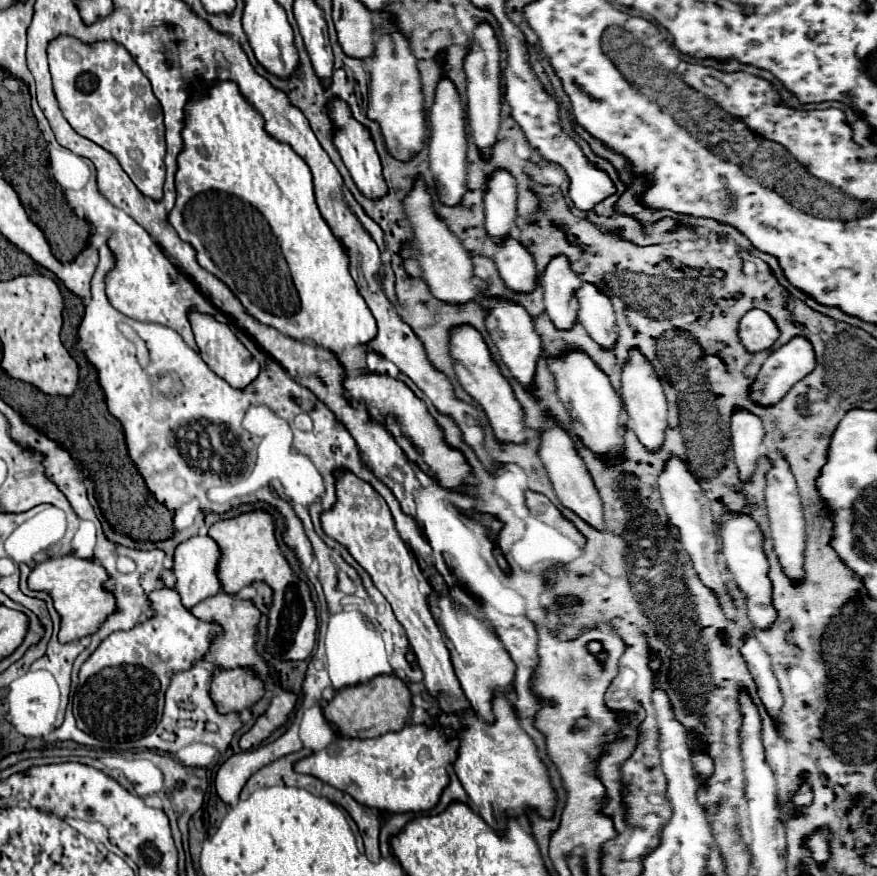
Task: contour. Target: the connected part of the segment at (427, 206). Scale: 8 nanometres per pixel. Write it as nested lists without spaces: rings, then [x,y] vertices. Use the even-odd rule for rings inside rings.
[[[415,177],[411,191],[403,199],[403,211],[411,223],[413,237],[415,237],[415,247],[419,251],[419,263],[423,269],[423,277],[431,289],[431,293],[449,303],[465,303],[471,299],[479,299],[471,285],[471,275],[473,275],[473,265],[469,251],[463,247],[457,235],[453,235],[447,227],[447,223],[435,213],[433,209],[433,197],[427,189],[427,183],[421,177]]]

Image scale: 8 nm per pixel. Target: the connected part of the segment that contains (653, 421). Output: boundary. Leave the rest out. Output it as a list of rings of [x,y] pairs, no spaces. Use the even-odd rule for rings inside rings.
[[[637,347],[629,349],[629,357],[621,371],[621,399],[623,399],[625,411],[629,413],[627,427],[637,433],[639,441],[647,449],[653,449],[653,451],[659,449],[659,445],[663,443],[663,437],[665,437],[665,427],[667,427],[667,401],[665,401],[665,393],[663,393],[661,381],[655,373],[653,365]]]

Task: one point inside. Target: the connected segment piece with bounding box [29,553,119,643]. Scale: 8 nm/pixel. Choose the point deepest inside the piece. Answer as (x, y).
(77, 586)

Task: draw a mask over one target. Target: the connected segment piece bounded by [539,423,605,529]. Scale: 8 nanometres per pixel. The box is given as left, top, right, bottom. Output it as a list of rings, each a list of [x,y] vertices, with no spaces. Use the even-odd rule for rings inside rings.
[[[551,423],[551,427],[543,427],[539,431],[539,457],[549,473],[549,479],[553,483],[553,489],[559,497],[559,501],[573,509],[577,515],[581,515],[587,523],[591,523],[595,529],[603,529],[603,503],[597,493],[597,487],[587,471],[585,461],[577,453],[575,441],[571,439],[569,431],[563,429],[559,423]]]

